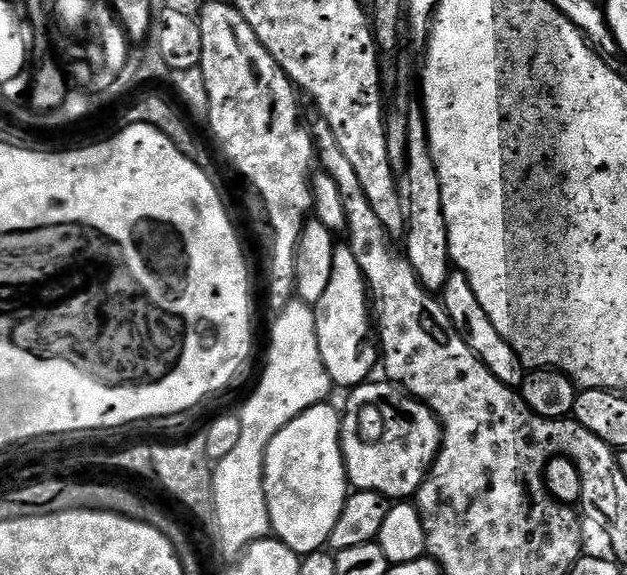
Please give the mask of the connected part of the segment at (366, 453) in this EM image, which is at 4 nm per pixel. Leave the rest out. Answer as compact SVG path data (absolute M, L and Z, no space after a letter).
M368 380L354 387L347 398L347 411L341 414L341 448L347 481L355 490L377 492L392 500L411 500L427 478L443 431L424 402L412 398L398 386L386 381Z

